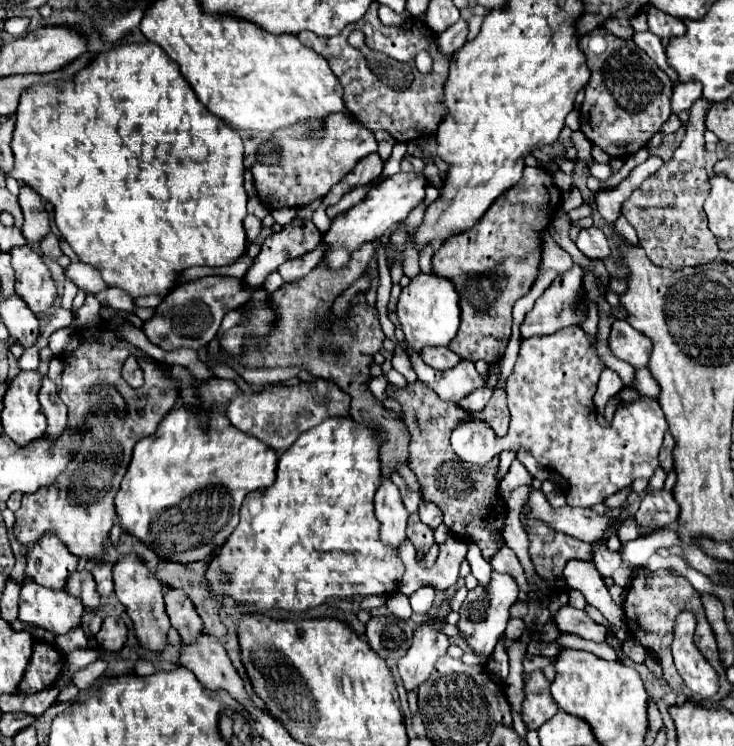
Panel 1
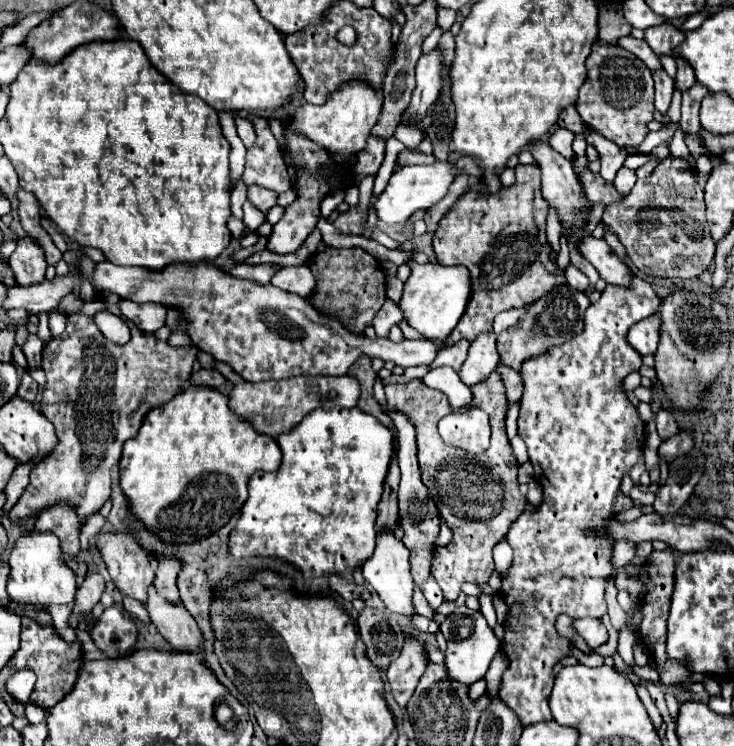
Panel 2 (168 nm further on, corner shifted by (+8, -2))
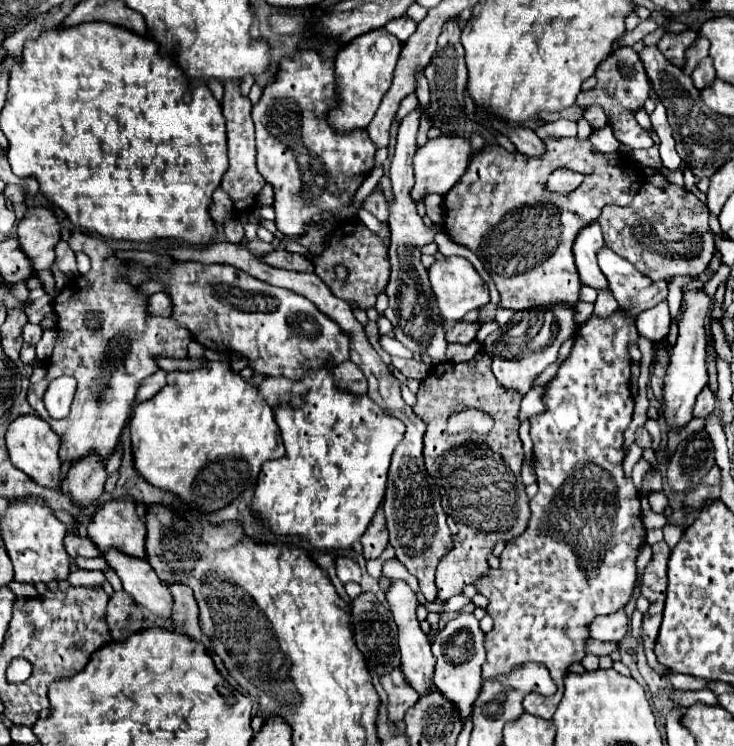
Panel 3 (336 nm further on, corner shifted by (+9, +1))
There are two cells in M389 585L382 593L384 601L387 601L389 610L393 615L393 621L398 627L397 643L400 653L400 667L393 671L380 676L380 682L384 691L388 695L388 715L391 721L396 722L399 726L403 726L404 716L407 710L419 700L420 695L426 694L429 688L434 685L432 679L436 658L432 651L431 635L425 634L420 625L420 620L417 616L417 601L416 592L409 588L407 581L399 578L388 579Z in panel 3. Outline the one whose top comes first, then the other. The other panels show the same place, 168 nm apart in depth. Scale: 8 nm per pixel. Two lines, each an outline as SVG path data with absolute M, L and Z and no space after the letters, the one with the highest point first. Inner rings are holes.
M399 578L388 579L389 585L382 593L384 601L387 601L389 610L393 615L393 621L398 627L397 643L399 645L400 653L400 668L402 668L403 674L406 675L409 684L418 694L426 694L429 688L434 685L432 679L434 675L434 668L436 665L436 658L432 651L431 635L425 634L420 625L420 620L417 616L417 608L419 601L417 601L416 592L409 588L407 581Z
M400 667L380 676L380 679L382 687L388 695L389 718L399 726L403 726L405 713L419 700L420 694L409 684Z

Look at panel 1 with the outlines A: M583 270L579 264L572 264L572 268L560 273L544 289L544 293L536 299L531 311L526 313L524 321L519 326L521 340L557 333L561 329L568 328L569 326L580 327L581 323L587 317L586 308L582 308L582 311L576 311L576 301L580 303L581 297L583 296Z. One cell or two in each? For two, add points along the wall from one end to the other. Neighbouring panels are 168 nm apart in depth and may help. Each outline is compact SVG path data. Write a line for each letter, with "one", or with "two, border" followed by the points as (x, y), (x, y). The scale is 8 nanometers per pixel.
A: one

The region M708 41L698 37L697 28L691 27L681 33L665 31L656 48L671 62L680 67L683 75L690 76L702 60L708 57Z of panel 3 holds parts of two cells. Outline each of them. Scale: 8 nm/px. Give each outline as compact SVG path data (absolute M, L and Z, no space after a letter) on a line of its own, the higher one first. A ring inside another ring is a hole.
M691 27L681 33L665 31L663 38L657 42L656 48L671 64L683 67L685 52L697 38L698 31L695 27Z
M702 37L695 39L695 42L687 48L684 55L683 67L680 69L683 71L683 75L690 76L695 68L698 67L702 60L708 57L708 41Z

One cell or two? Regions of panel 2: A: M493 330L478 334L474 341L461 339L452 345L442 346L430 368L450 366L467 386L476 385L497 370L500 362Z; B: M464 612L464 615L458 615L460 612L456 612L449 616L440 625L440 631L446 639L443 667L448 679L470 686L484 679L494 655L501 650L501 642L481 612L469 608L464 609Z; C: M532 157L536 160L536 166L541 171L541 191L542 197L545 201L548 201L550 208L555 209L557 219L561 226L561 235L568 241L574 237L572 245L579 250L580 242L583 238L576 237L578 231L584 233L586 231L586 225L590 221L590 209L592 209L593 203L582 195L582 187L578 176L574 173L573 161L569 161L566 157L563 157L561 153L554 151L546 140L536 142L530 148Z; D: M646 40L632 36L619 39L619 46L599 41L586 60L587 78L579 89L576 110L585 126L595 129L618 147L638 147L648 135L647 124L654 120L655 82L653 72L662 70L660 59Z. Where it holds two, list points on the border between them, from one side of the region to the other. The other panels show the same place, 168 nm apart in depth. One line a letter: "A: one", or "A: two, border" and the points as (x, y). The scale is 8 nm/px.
A: two, border (471, 342), (466, 358), (457, 372)
B: one
C: one
D: two, border (618, 46), (631, 52), (652, 72)

